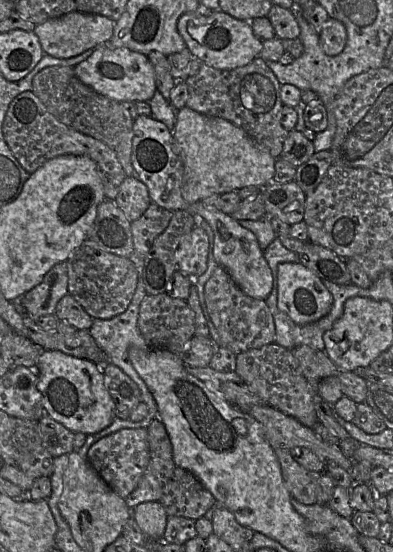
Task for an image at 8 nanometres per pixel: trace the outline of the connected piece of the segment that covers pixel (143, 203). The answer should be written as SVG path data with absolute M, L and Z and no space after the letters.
M127 176L113 200L130 222L141 217L151 204L147 186L135 176Z

